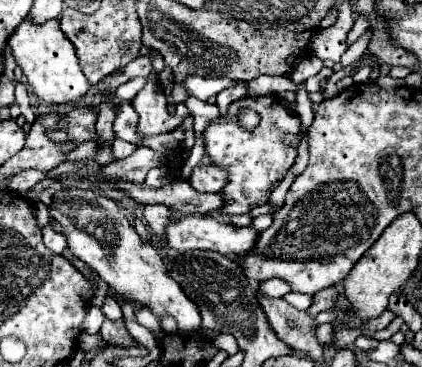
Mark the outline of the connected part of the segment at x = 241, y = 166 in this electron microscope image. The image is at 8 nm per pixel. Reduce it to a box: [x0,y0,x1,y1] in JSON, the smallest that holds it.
[205,96,301,216]

